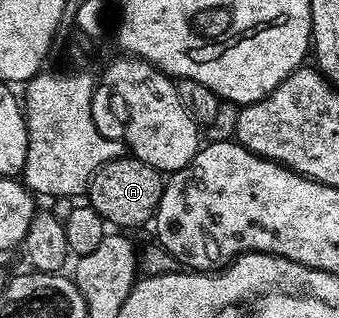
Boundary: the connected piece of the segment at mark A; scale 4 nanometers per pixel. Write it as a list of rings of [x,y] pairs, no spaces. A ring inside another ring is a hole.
[[[125,155],[115,161],[108,161],[95,173],[86,190],[86,197],[109,226],[121,225],[124,229],[136,229],[155,218],[164,182],[161,170]]]

